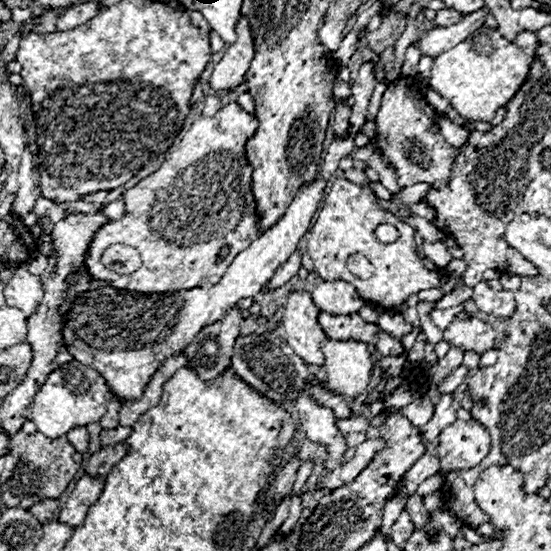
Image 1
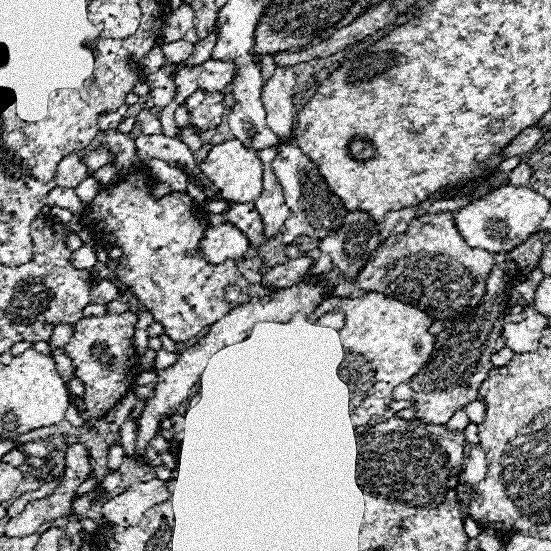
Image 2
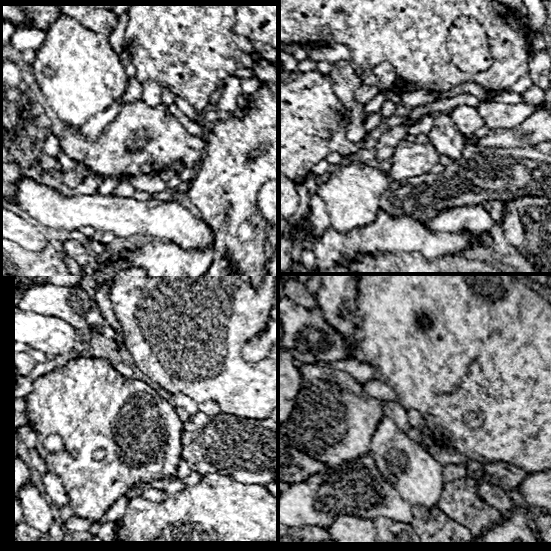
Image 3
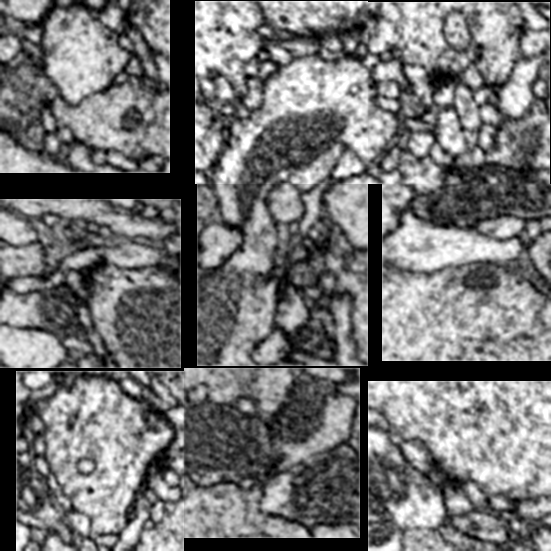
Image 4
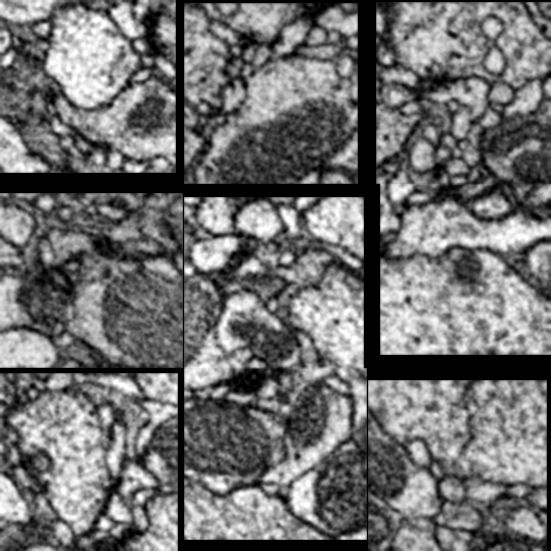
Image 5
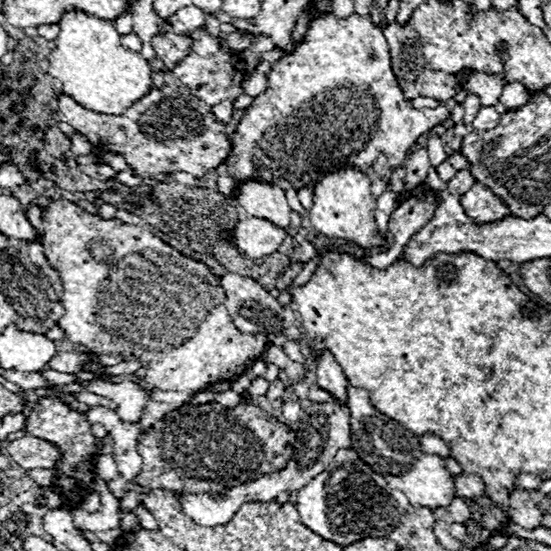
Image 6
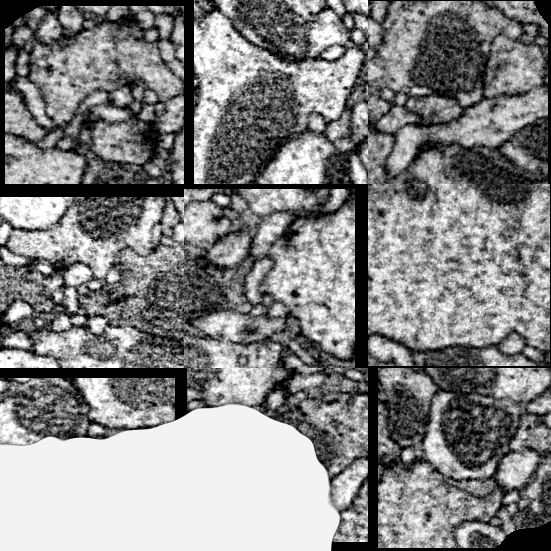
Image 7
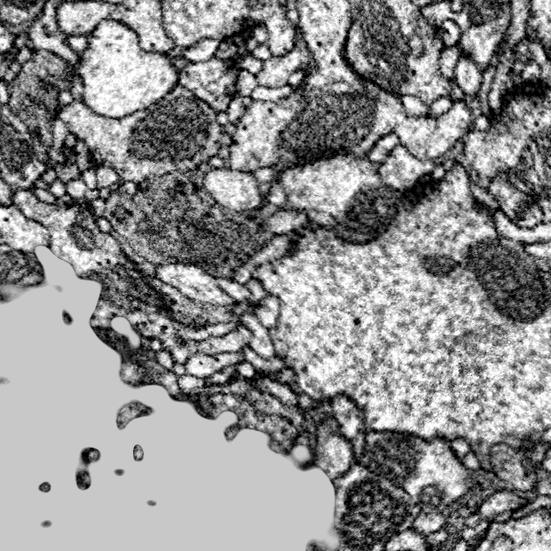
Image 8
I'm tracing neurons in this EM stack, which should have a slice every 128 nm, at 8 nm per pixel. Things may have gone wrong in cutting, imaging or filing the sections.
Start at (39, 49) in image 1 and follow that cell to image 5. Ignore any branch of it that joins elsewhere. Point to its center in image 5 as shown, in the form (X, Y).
(64, 425)

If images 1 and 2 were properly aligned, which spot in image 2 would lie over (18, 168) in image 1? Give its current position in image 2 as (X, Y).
(488, 463)

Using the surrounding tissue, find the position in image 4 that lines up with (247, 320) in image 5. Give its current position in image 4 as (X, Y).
(267, 306)

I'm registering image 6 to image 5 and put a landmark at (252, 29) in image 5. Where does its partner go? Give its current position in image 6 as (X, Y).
(271, 23)

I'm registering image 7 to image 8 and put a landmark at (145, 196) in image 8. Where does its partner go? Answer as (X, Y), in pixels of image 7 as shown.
(126, 278)

